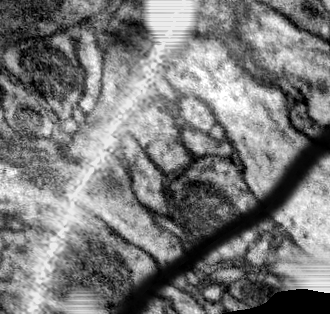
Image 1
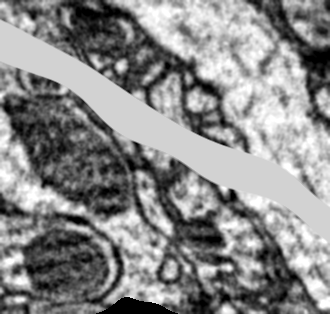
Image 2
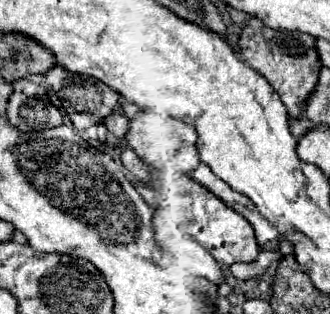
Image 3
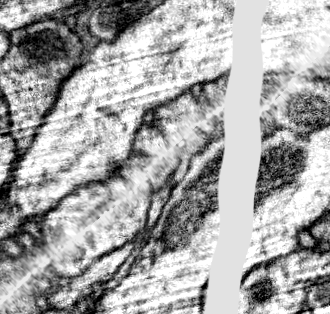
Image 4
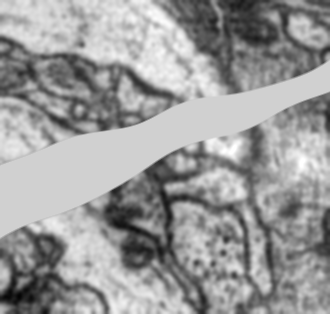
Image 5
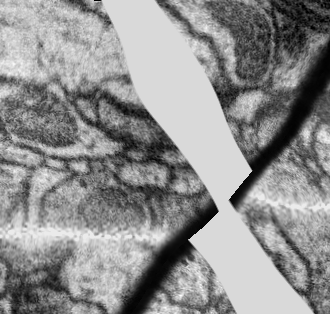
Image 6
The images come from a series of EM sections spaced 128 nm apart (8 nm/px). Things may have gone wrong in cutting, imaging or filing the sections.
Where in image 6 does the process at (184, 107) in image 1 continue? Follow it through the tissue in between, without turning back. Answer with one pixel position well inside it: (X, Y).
(136, 175)

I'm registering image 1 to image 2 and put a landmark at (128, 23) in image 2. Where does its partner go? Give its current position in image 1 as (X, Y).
(91, 66)

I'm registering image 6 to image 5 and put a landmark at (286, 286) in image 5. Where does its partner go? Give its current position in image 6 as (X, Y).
(316, 263)

